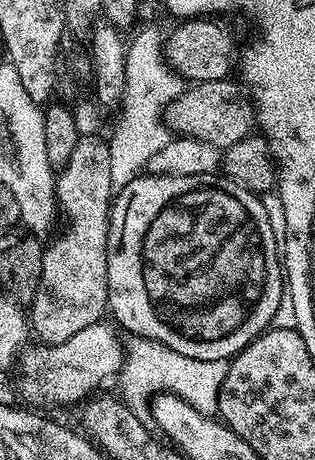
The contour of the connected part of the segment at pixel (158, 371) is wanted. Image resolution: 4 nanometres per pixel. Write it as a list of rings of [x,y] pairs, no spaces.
[[[133,337],[124,344],[124,363],[119,372],[122,391],[120,394],[126,400],[148,400],[158,393],[177,395],[190,403],[196,411],[213,415],[217,409],[219,389],[223,385],[223,377],[228,368],[229,363],[224,359],[199,361],[195,357],[183,357],[183,353],[175,353],[175,349],[162,343]]]

